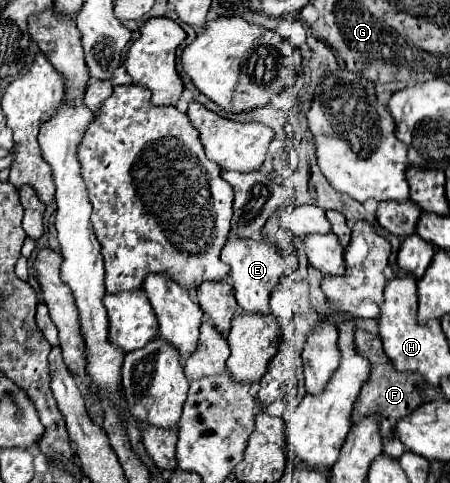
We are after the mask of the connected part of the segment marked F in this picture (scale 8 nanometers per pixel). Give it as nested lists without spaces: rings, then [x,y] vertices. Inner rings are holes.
[[[357,329],[355,331],[355,351],[371,363],[371,375],[363,383],[361,393],[359,393],[359,397],[353,405],[351,423],[359,423],[361,419],[365,419],[369,415],[375,415],[379,411],[379,433],[381,433],[381,439],[383,439],[383,455],[387,455],[391,459],[397,459],[397,455],[401,455],[401,451],[405,451],[405,447],[397,439],[395,423],[397,423],[399,417],[409,415],[417,405],[423,403],[423,397],[417,391],[417,383],[421,379],[417,379],[417,375],[401,375],[399,371],[393,371],[393,365],[389,363],[389,357],[383,353],[379,335],[371,335],[363,329]]]

